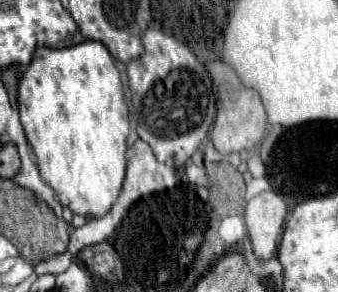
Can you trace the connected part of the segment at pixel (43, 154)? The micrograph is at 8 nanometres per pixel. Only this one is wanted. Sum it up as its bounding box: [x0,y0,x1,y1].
[19,41,129,219]

